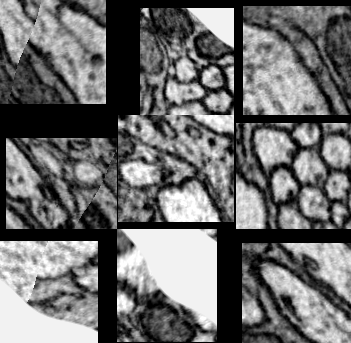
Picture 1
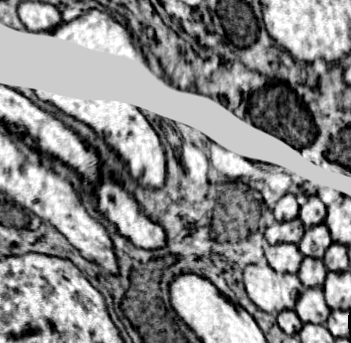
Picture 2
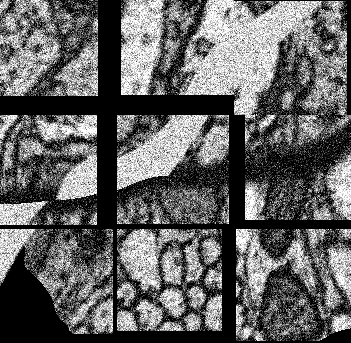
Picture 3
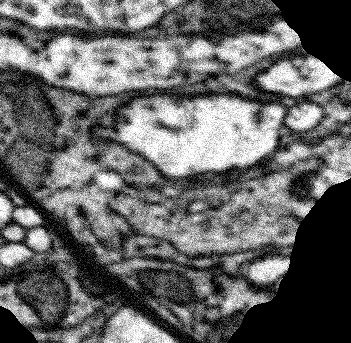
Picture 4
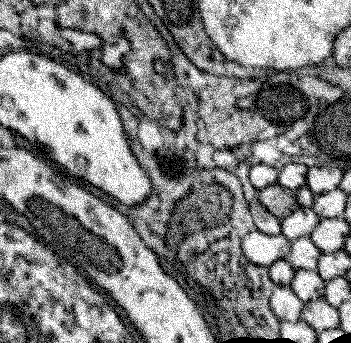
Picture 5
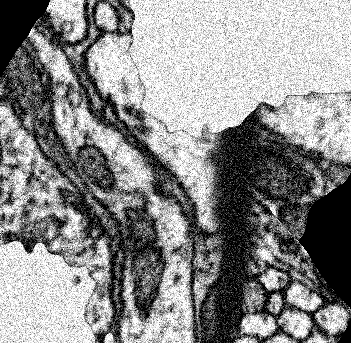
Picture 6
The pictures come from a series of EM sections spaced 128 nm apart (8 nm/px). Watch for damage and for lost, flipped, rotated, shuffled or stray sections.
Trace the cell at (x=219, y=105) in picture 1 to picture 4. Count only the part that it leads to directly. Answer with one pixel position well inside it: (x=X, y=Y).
(x=13, y=232)

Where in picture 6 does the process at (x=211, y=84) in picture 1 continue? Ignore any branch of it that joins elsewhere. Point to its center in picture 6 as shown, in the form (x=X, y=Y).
(x=274, y=280)

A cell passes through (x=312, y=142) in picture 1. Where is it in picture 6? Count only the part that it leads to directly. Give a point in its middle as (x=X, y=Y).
(x=262, y=325)

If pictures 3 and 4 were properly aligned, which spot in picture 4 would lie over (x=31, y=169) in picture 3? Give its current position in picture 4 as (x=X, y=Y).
(x=31, y=50)

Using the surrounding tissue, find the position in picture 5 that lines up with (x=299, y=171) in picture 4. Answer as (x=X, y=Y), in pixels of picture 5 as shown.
(x=13, y=17)

